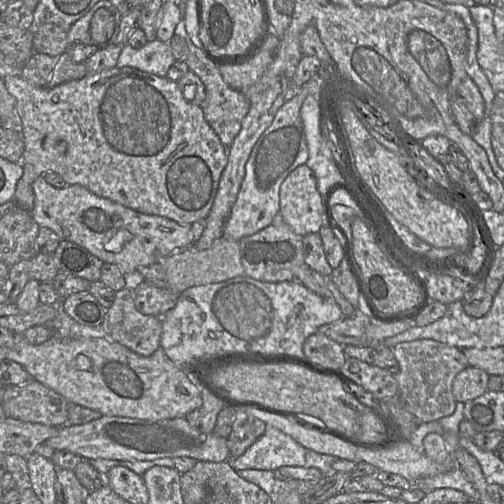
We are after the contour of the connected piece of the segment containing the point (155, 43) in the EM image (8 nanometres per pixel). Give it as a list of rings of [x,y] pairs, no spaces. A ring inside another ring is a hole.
[[[155,39],[147,42],[140,49],[125,44],[116,66],[132,67],[159,77],[166,77],[169,68],[174,62],[175,59],[169,44]]]

